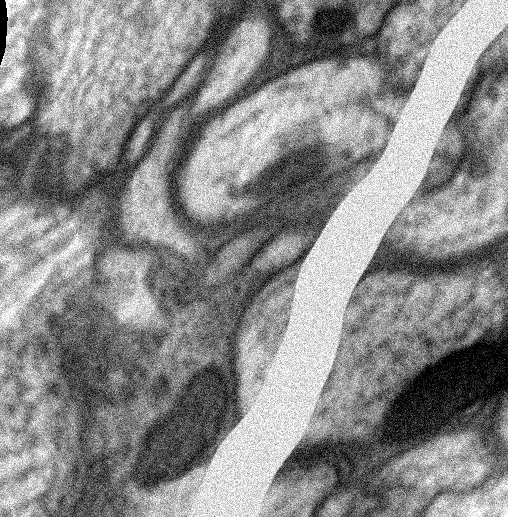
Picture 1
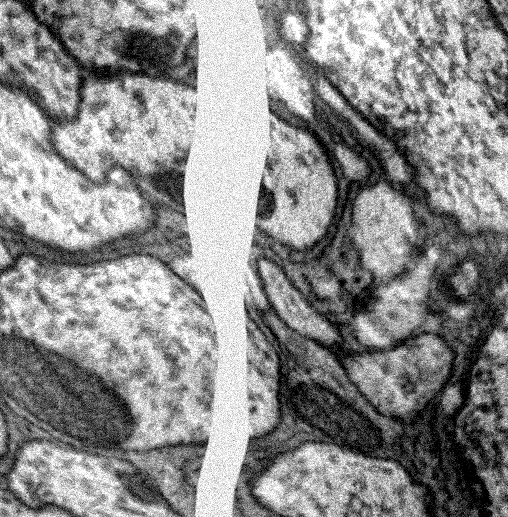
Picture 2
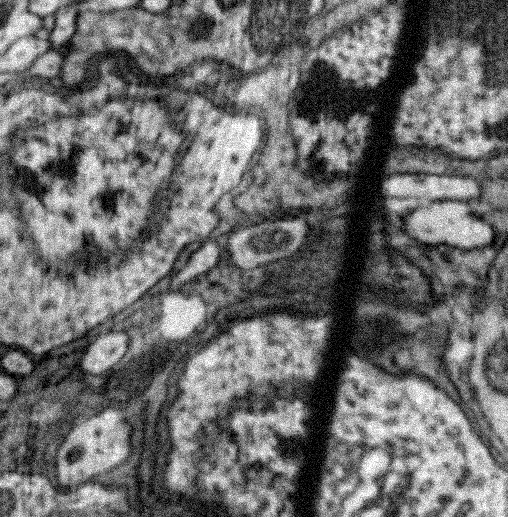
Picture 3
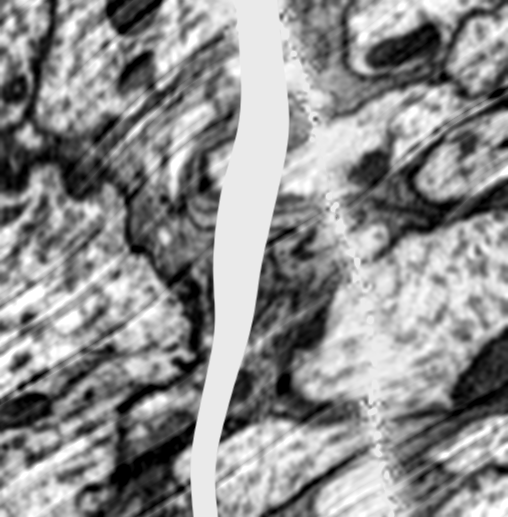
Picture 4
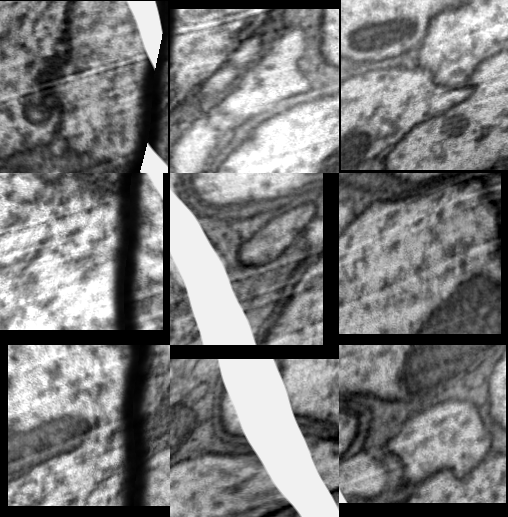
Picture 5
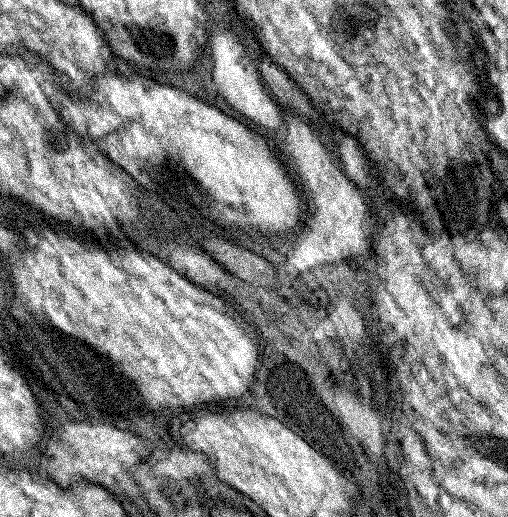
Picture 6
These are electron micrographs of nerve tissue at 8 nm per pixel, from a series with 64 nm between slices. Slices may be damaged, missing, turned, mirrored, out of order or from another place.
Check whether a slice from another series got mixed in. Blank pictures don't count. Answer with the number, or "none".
3

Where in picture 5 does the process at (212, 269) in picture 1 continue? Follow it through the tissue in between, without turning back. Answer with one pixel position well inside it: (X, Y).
(283, 232)

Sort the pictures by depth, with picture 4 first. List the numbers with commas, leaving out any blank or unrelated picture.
4, 5, 6, 1, 2

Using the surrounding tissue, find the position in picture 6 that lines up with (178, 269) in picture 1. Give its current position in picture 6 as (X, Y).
(314, 282)

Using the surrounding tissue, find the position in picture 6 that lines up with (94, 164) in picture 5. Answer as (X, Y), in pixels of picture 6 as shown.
(446, 165)

